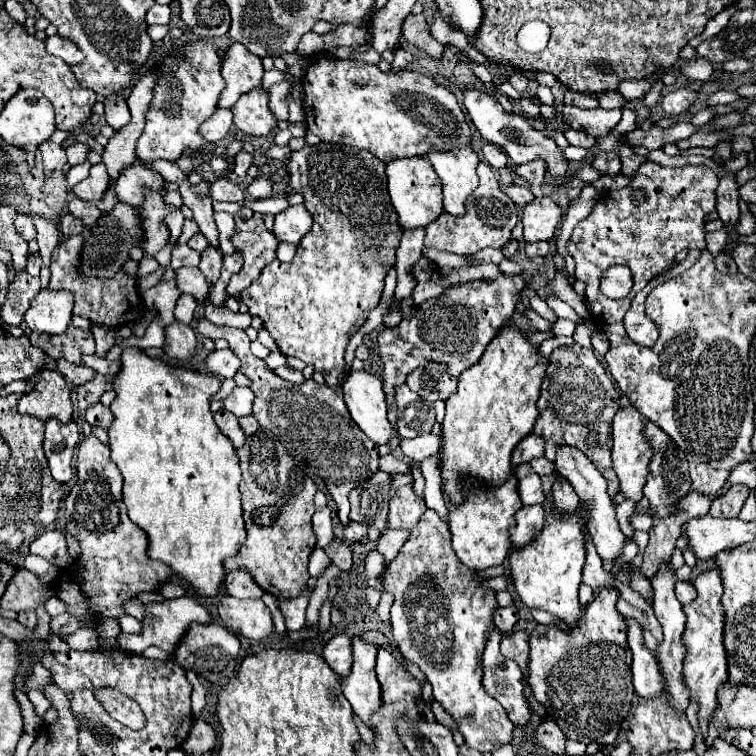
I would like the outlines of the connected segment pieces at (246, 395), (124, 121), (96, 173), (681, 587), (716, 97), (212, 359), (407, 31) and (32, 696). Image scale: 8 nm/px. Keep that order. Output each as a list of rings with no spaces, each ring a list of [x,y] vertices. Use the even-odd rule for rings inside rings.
[[[235,388],[225,402],[225,410],[233,412],[237,418],[241,416],[249,416],[251,414],[251,406],[253,406],[253,390],[251,388]]]
[[[109,96],[105,102],[105,120],[113,130],[121,130],[129,124],[131,114],[123,96]]]
[[[97,164],[97,166],[91,166],[91,174],[87,180],[73,186],[73,192],[81,200],[99,202],[105,196],[109,184],[111,184],[111,178],[107,174],[107,168],[103,164]]]
[[[677,582],[677,584],[675,584],[675,594],[677,594],[677,600],[679,600],[681,604],[689,604],[689,602],[697,596],[695,586],[693,586],[691,582]]]
[[[721,90],[721,92],[715,92],[711,98],[709,98],[709,102],[707,102],[707,106],[725,106],[725,104],[731,104],[731,102],[735,102],[735,100],[739,100],[741,96],[737,94],[737,92],[725,92],[725,90]]]
[[[215,350],[207,356],[207,372],[217,378],[233,378],[239,370],[241,362],[233,354],[233,350]]]
[[[409,14],[403,22],[403,38],[419,48],[421,52],[429,54],[431,58],[435,60],[441,60],[441,57],[445,51],[445,46],[433,40],[433,36],[429,34],[429,26],[427,26],[427,20],[422,14],[414,15]]]
[[[29,690],[27,696],[29,696],[29,700],[33,702],[33,706],[35,706],[35,710],[37,710],[39,716],[43,716],[45,710],[51,706],[51,702],[45,698],[45,694],[43,694],[41,690]]]

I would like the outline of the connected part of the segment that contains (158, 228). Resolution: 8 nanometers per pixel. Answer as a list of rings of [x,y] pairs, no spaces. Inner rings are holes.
[[[153,194],[153,198],[149,198],[149,202],[141,204],[143,212],[143,230],[145,230],[145,238],[143,238],[143,250],[151,256],[155,256],[165,242],[169,240],[169,228],[165,224],[165,216],[169,212],[173,212],[175,208],[165,204],[163,198],[157,198],[157,194]]]

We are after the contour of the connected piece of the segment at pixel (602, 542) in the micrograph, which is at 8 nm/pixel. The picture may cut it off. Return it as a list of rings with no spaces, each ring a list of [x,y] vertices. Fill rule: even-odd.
[[[559,446],[557,448],[557,456],[555,456],[555,470],[569,480],[569,484],[573,486],[573,490],[577,492],[577,496],[581,498],[583,506],[589,510],[589,524],[587,530],[593,538],[593,544],[597,548],[597,554],[603,560],[615,560],[621,554],[621,548],[625,544],[625,536],[619,530],[617,518],[615,518],[615,504],[611,502],[611,498],[607,496],[607,480],[603,478],[603,474],[595,468],[595,464],[575,446]]]

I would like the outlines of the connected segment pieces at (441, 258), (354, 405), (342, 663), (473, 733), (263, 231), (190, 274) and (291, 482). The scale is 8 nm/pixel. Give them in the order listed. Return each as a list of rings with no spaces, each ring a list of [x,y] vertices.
[[[423,246],[423,256],[433,260],[441,270],[451,270],[451,268],[461,268],[465,264],[469,264],[469,260],[465,256],[455,256],[455,254],[449,254],[449,252],[441,252],[441,250],[435,250],[435,248],[425,248]]]
[[[351,370],[343,388],[343,398],[351,418],[367,434],[367,438],[371,438],[375,444],[389,444],[393,426],[387,420],[387,404],[381,380],[365,370]]]
[[[333,636],[323,648],[323,658],[337,676],[349,674],[349,662],[353,662],[353,658],[349,658],[349,636]]]
[[[427,508],[417,526],[411,530],[409,540],[389,562],[383,576],[383,590],[393,594],[395,598],[391,608],[391,632],[399,652],[411,664],[417,664],[421,672],[427,676],[427,680],[433,686],[433,696],[453,716],[453,720],[459,726],[459,732],[465,736],[465,742],[479,752],[491,752],[493,748],[511,742],[513,724],[509,722],[505,708],[501,708],[499,702],[493,700],[481,684],[481,654],[485,648],[485,630],[495,628],[493,612],[499,608],[495,598],[497,592],[493,588],[483,588],[481,582],[483,578],[477,572],[469,570],[453,554],[447,522],[441,520],[435,510]]]
[[[241,208],[235,214],[235,232],[231,242],[243,256],[243,268],[231,276],[227,292],[231,296],[239,296],[241,290],[247,288],[261,270],[277,258],[275,250],[279,242],[263,224],[263,216],[249,208]]]
[[[179,268],[175,272],[175,280],[177,280],[179,290],[191,294],[197,302],[205,302],[205,298],[209,296],[211,284],[199,268]]]
[[[253,434],[237,448],[243,480],[239,484],[247,538],[239,554],[225,558],[225,570],[247,570],[255,582],[277,600],[297,598],[307,590],[307,564],[315,548],[311,516],[315,512],[315,482],[297,468],[285,446],[273,434]]]

